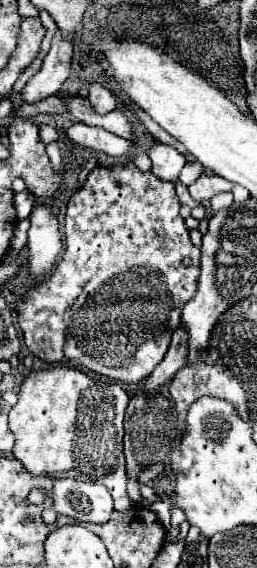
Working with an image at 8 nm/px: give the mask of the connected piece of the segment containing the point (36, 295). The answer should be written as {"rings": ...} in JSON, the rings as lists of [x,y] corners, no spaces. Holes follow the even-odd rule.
{"rings":[[[132,162],[112,168],[96,166],[84,188],[68,200],[64,252],[52,276],[16,300],[18,326],[30,354],[42,362],[46,360],[46,364],[62,364],[66,360],[90,376],[106,376],[128,386],[146,380],[164,358],[170,336],[178,328],[180,312],[196,294],[200,274],[200,248],[190,242],[190,232],[178,210],[180,202],[174,184],[152,176],[152,172],[140,172]],[[186,258],[190,264],[184,264]]]}

